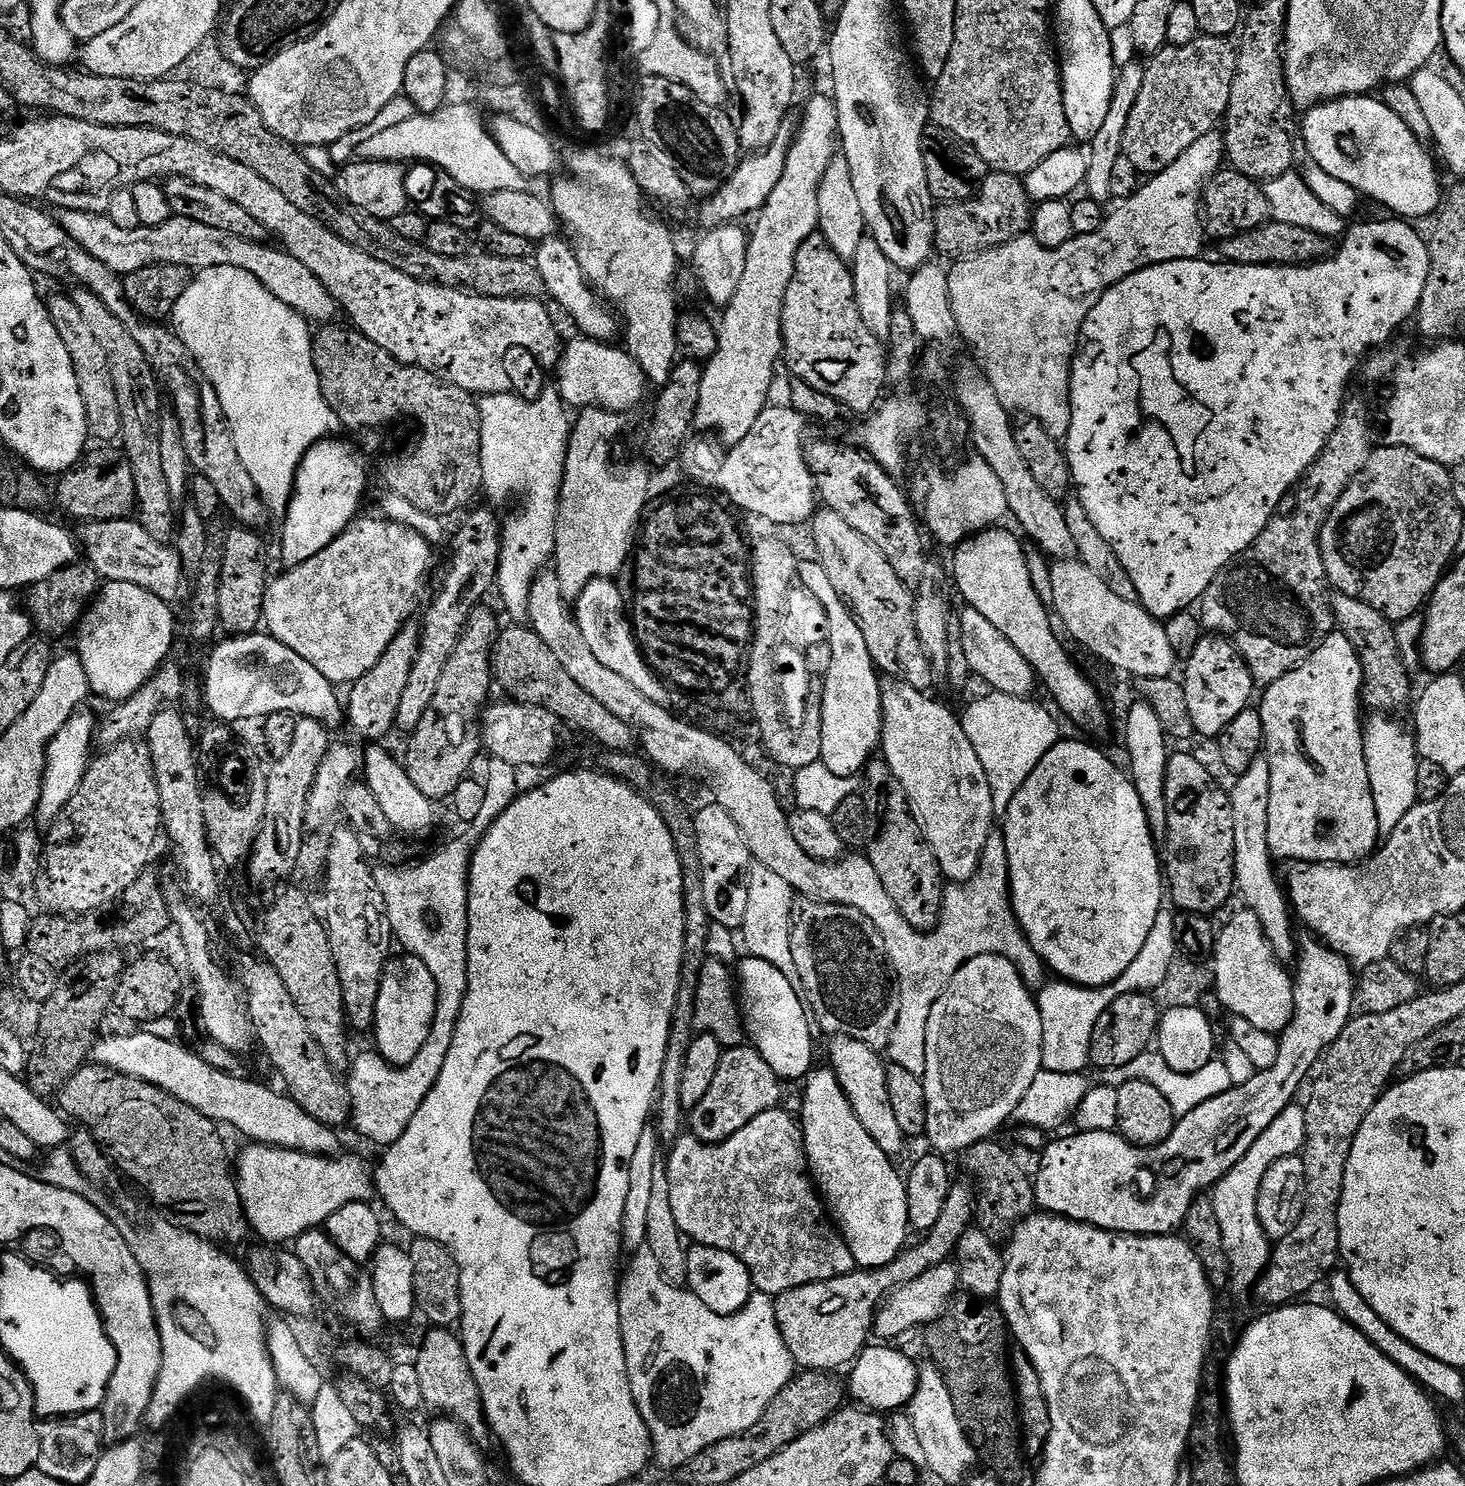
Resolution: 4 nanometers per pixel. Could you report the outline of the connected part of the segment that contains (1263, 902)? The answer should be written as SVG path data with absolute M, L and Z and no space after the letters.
M1260 755L1254 760L1250 770L1246 770L1240 776L1235 777L1234 783L1231 785L1230 795L1232 805L1234 806L1234 866L1238 892L1244 895L1247 907L1254 914L1258 914L1258 918L1264 927L1266 938L1270 942L1270 946L1274 950L1274 954L1281 962L1288 962L1297 955L1298 940L1292 937L1292 920L1294 924L1294 916L1290 911L1290 901L1286 895L1285 889L1276 881L1276 872L1272 869L1274 865L1274 857L1272 851L1268 848L1268 827L1270 826L1270 762L1267 755Z

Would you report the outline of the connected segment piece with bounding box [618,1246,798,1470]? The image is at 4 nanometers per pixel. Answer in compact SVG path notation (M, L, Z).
M647 1246L639 1248L636 1252L631 1253L630 1259L632 1261L629 1264L627 1261L618 1281L618 1318L622 1330L630 1386L634 1394L634 1402L652 1435L655 1463L660 1463L664 1468L679 1470L685 1464L690 1463L695 1456L702 1454L702 1450L706 1450L706 1446L714 1446L714 1442L722 1442L729 1440L732 1436L740 1436L746 1430L750 1430L750 1426L757 1424L764 1417L764 1412L770 1406L770 1402L774 1402L776 1395L797 1375L798 1365L778 1328L776 1301L773 1297L767 1296L765 1292L753 1291L752 1297L749 1298L742 1310L729 1316L714 1314L714 1310L710 1310L710 1306L702 1306L702 1298L698 1298L687 1287L672 1284L664 1277L654 1258L654 1250L650 1250Z

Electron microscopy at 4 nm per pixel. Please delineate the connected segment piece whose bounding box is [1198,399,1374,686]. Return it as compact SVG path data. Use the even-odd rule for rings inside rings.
M1349 399L1340 413L1340 425L1330 434L1322 454L1305 472L1295 493L1298 496L1298 510L1294 514L1272 517L1262 534L1242 554L1238 554L1210 582L1198 604L1198 615L1207 631L1227 640L1242 654L1257 685L1267 686L1278 682L1290 670L1294 670L1334 631L1332 601L1328 575L1322 562L1320 531L1328 511L1342 498L1346 486L1363 468L1368 467L1374 451L1372 444L1372 420L1368 408L1360 400Z

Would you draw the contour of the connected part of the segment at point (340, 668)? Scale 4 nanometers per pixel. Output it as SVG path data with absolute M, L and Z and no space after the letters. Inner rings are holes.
M379 518L380 520L364 519L357 519L341 536L334 538L334 542L330 542L330 546L326 546L326 550L314 554L314 558L310 558L293 568L281 571L281 576L277 580L275 577L269 583L264 595L263 623L266 625L267 635L273 636L278 642L282 642L282 646L290 646L290 650L294 650L294 654L299 654L301 658L306 658L306 662L310 662L310 666L314 666L314 670L319 670L331 684L337 686L355 684L358 678L362 678L362 674L369 672L380 661L382 654L386 654L390 642L394 642L396 635L404 629L405 624L409 623L411 616L408 615L415 610L416 599L419 598L420 591L424 588L424 579L427 578L428 571L432 568L432 552L434 552L434 548L433 545L428 544L426 538L422 538L422 534L410 530L410 526L404 526L387 518Z

